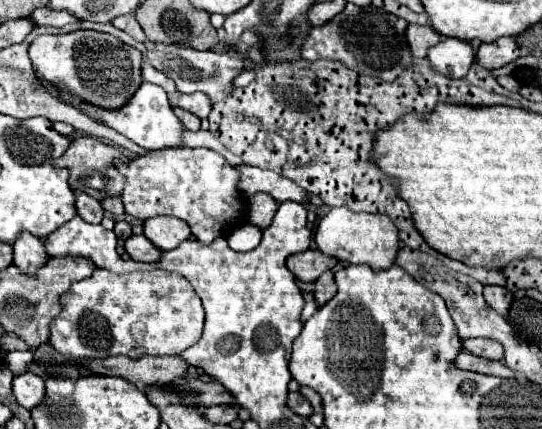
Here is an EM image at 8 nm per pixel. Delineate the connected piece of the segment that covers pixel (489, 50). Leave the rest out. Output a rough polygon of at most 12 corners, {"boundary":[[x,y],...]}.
{"boundary":[[515,38],[481,44],[477,64],[491,70],[519,58]]}

